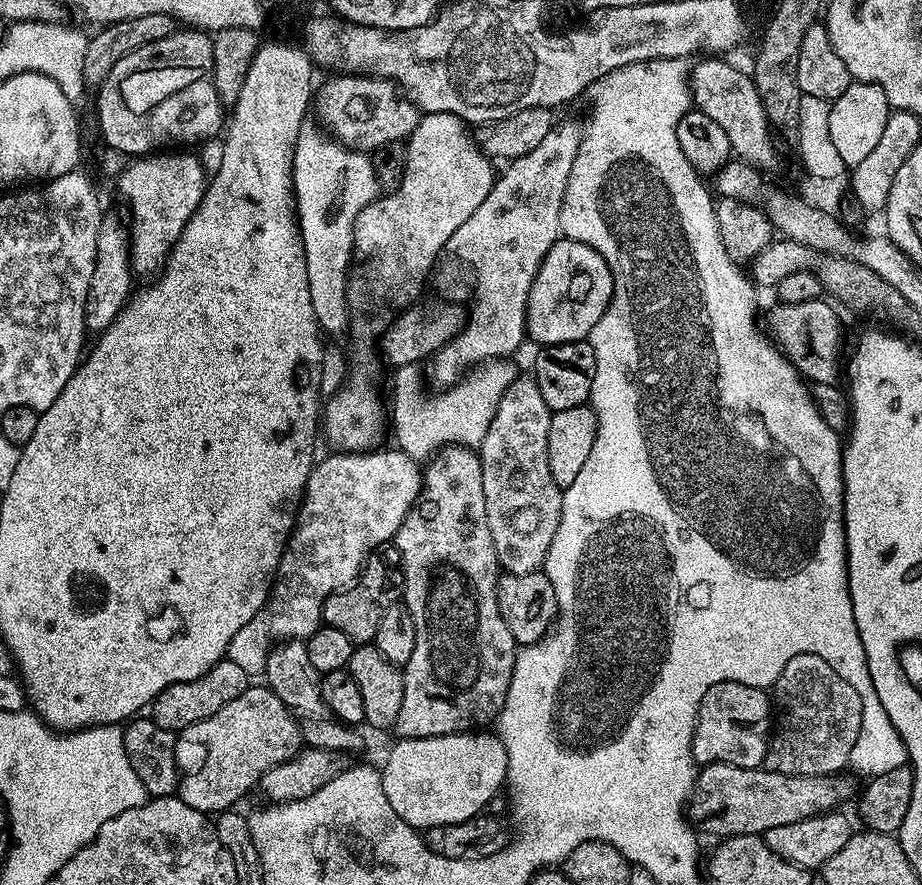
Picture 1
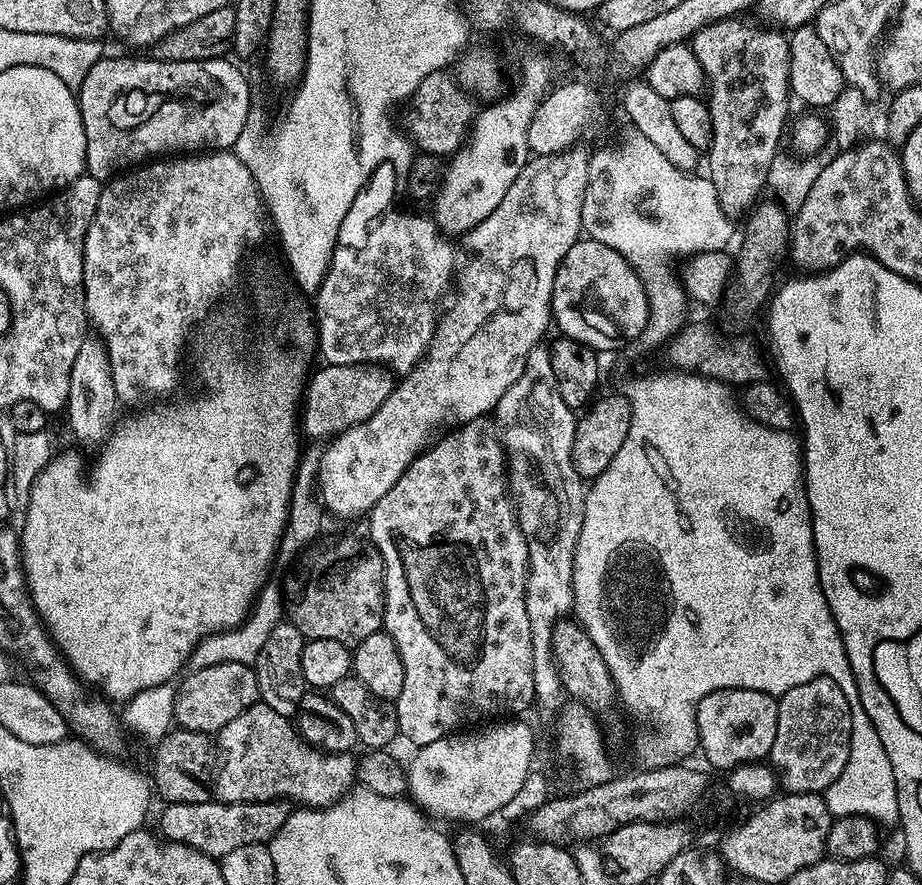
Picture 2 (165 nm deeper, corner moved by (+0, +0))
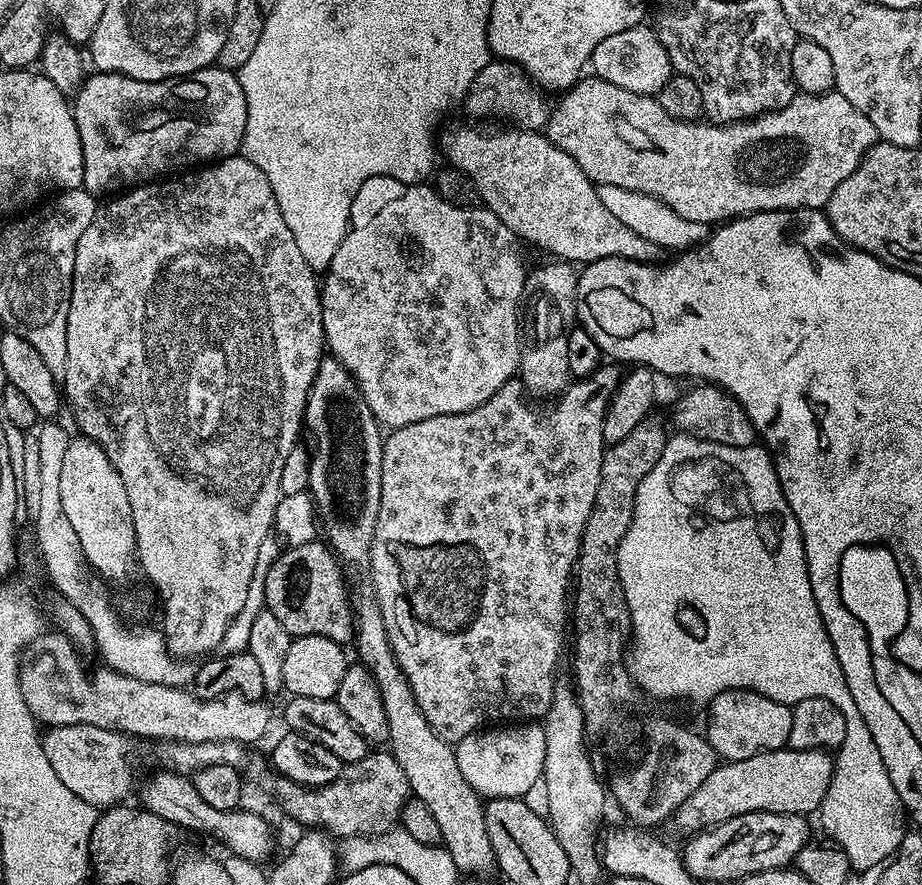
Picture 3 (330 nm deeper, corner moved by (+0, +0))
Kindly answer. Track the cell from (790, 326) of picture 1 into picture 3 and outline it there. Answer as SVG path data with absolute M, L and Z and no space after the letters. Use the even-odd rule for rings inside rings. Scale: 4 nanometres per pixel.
M604 362L594 374L573 379L549 403L552 404L549 408L540 409L528 404L529 397L515 383L509 382L498 390L498 394L474 410L426 418L410 426L391 429L384 436L382 494L372 539L370 579L388 641L410 690L414 692L418 710L422 710L426 722L430 722L434 734L448 744L455 745L457 740L493 722L536 722L548 715L558 679L556 663L560 660L560 647L566 644L566 636L564 640L560 631L563 628L565 631L566 617L570 612L570 581L574 576L590 510L594 510L596 505L598 478L602 478L602 458L606 447L602 426L608 403L622 379L622 372L615 367L619 368L615 363Z

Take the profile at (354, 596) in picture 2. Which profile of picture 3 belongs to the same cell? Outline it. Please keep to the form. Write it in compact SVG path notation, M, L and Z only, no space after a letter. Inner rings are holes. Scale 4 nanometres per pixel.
M319 539L302 546L285 547L266 574L264 607L286 626L293 638L325 636L342 646L347 645L347 640L349 643L354 636L354 613L343 571L336 553Z

